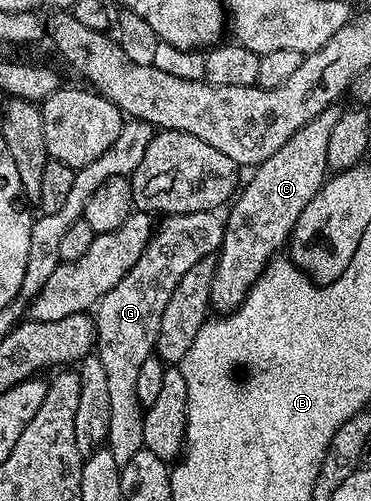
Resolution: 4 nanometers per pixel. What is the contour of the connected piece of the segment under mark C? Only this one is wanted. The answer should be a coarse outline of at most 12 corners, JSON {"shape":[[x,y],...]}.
{"shape":[[321,111],[238,190],[211,284],[216,314],[247,298],[328,179]]}

